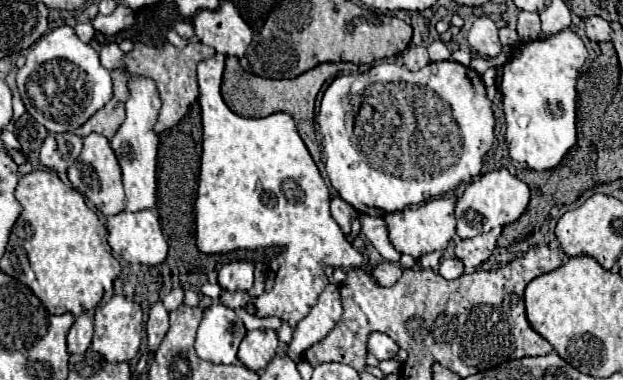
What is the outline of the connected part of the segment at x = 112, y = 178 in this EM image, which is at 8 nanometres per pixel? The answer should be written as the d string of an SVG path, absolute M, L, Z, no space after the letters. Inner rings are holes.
M90 134L84 138L84 148L82 148L82 154L78 156L78 160L68 168L68 180L72 182L72 186L84 194L96 208L98 212L102 212L104 216L114 216L118 212L124 210L124 190L122 190L122 172L120 172L120 166L118 166L118 160L114 156L114 152L110 150L110 142L102 136L102 134Z

